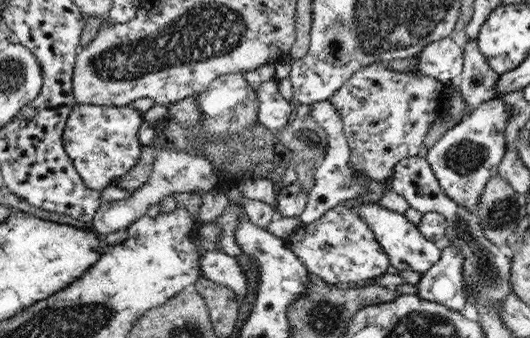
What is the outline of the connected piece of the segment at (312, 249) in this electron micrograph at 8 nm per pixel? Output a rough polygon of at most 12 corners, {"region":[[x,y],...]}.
{"region":[[349,203],[285,245],[332,285],[369,281],[389,255]]}

